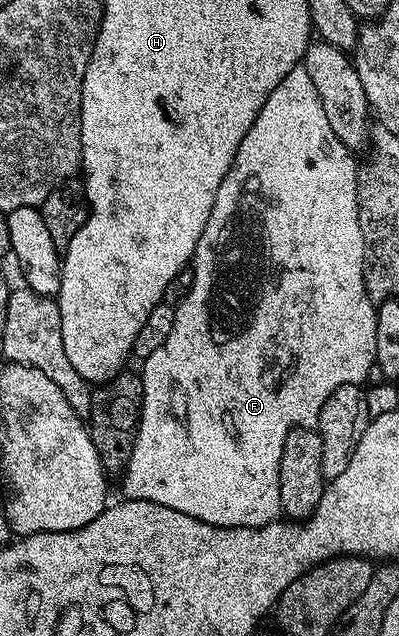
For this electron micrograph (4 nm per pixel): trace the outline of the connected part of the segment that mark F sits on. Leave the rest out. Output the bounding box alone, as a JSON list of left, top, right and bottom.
[123,65,377,527]

